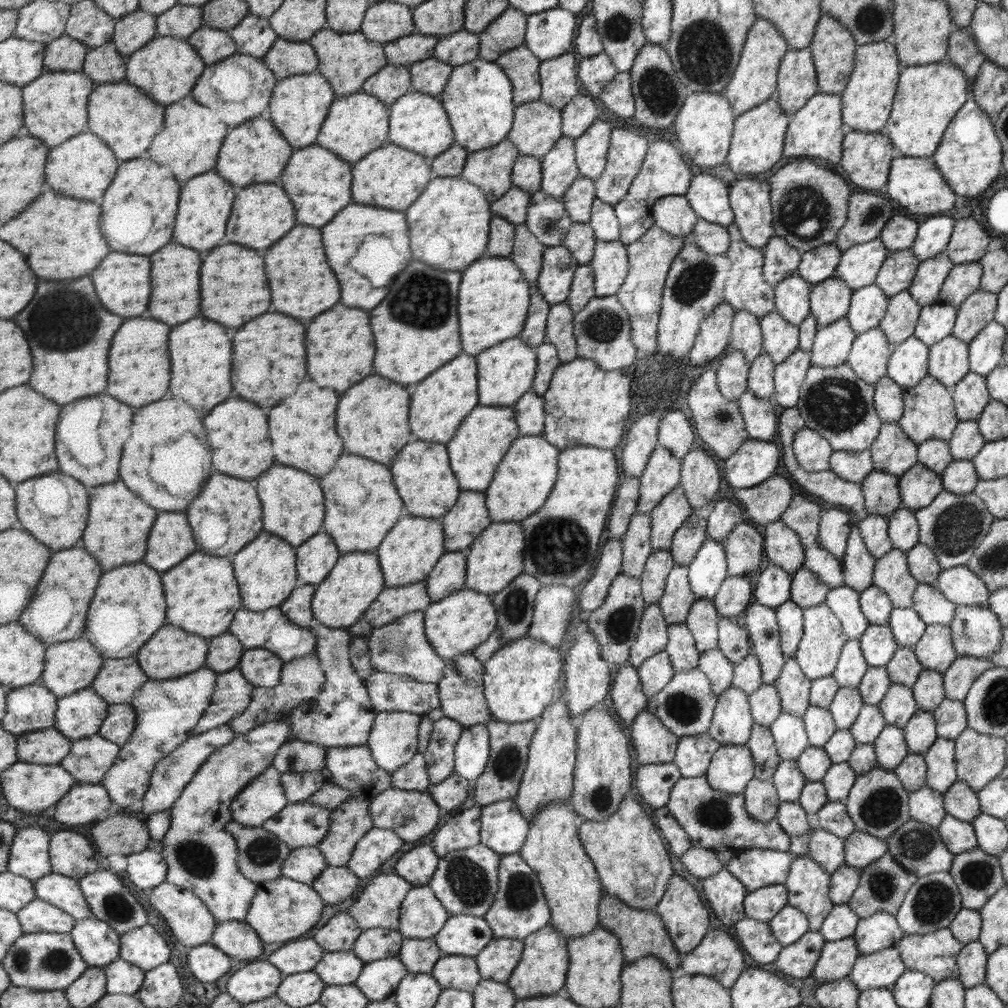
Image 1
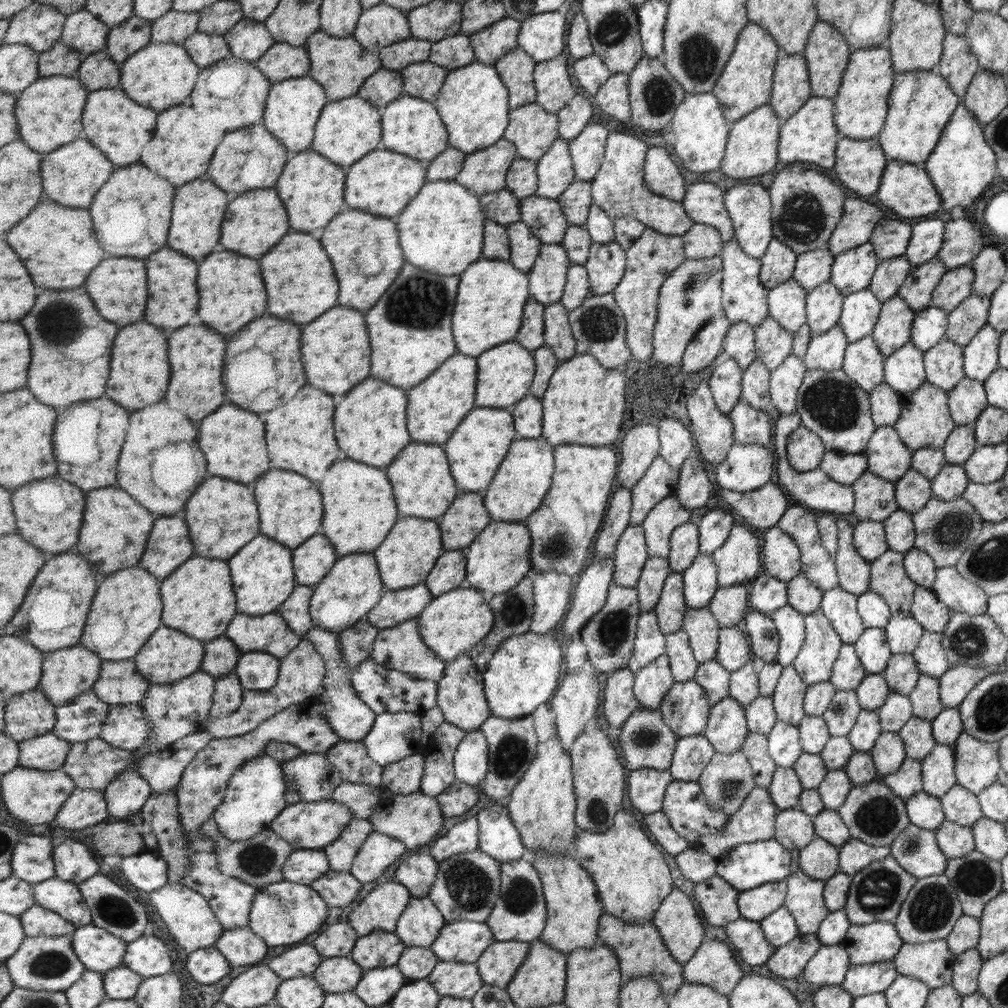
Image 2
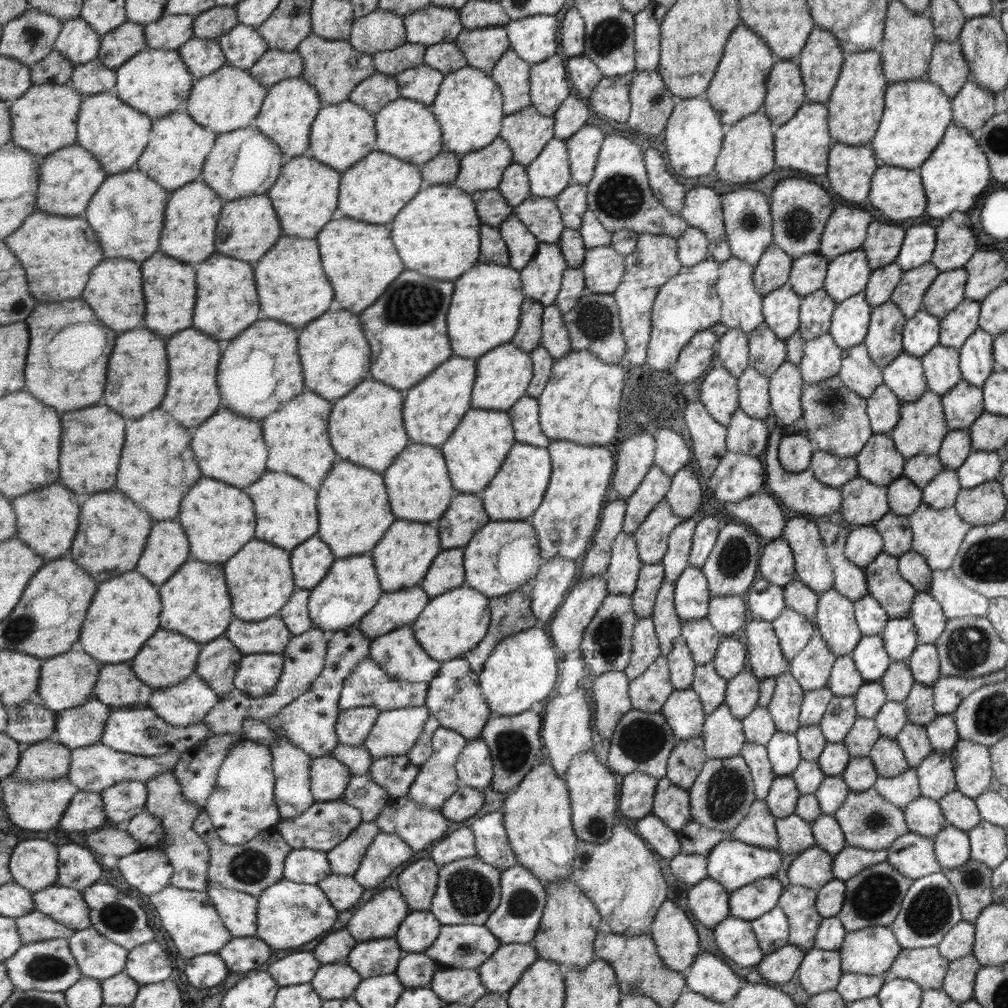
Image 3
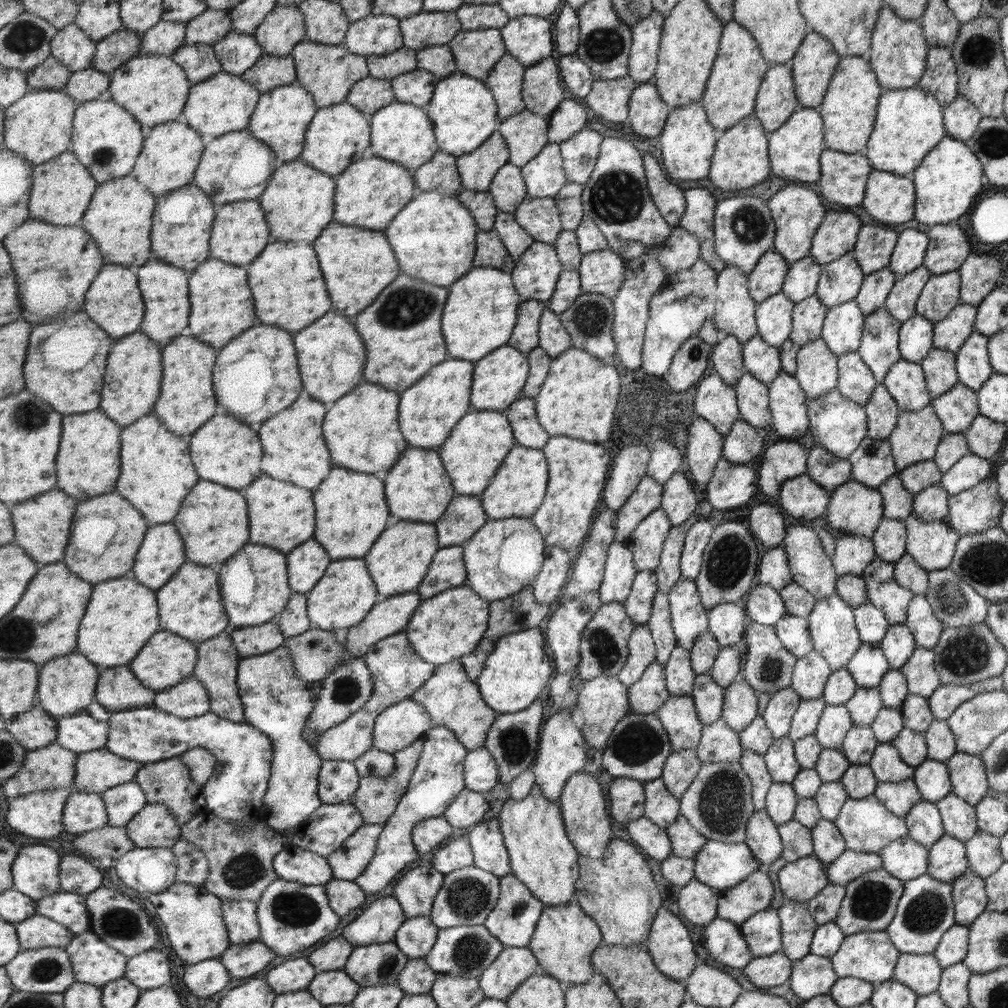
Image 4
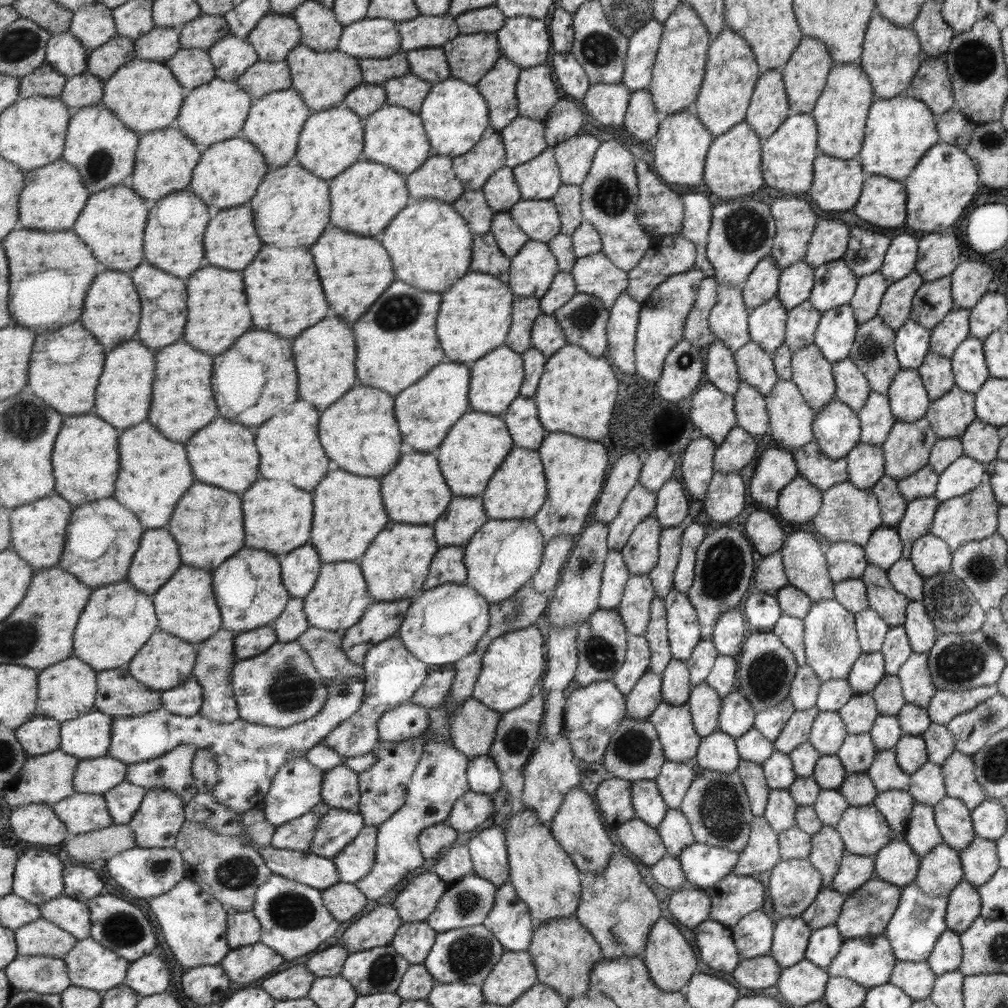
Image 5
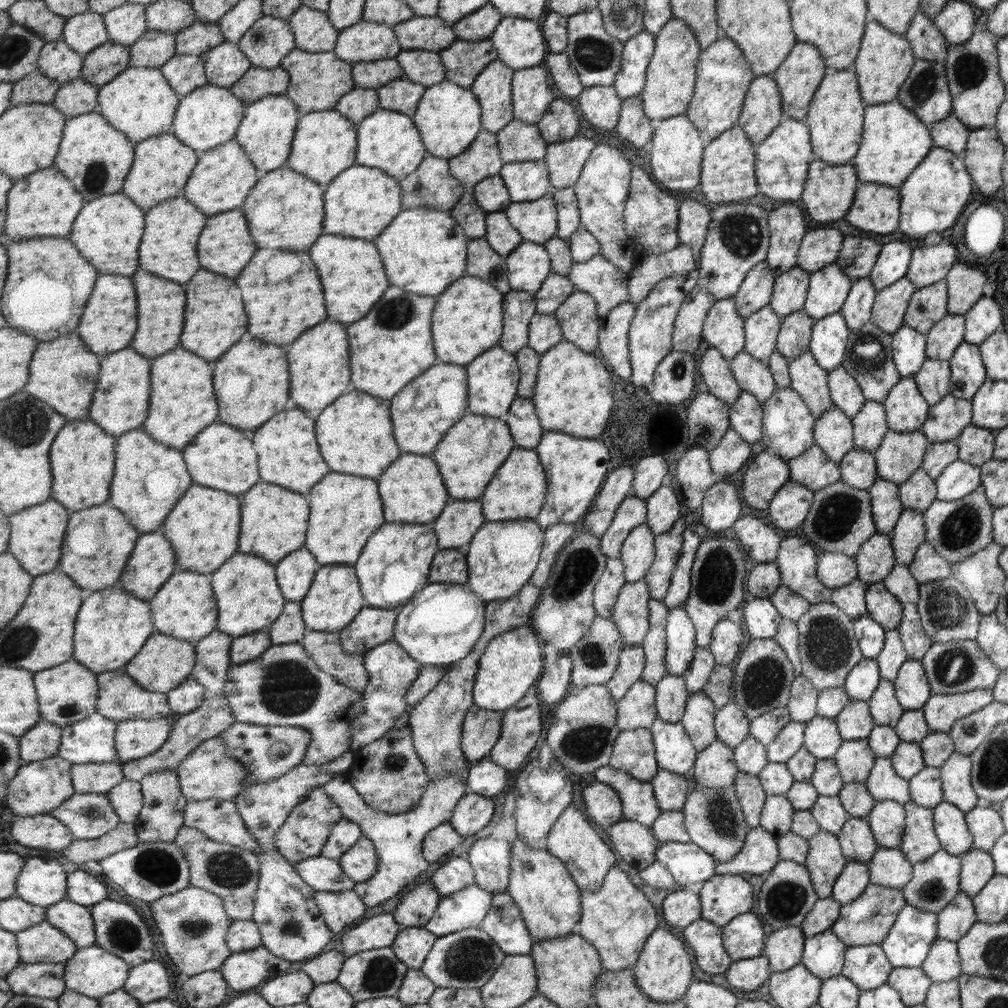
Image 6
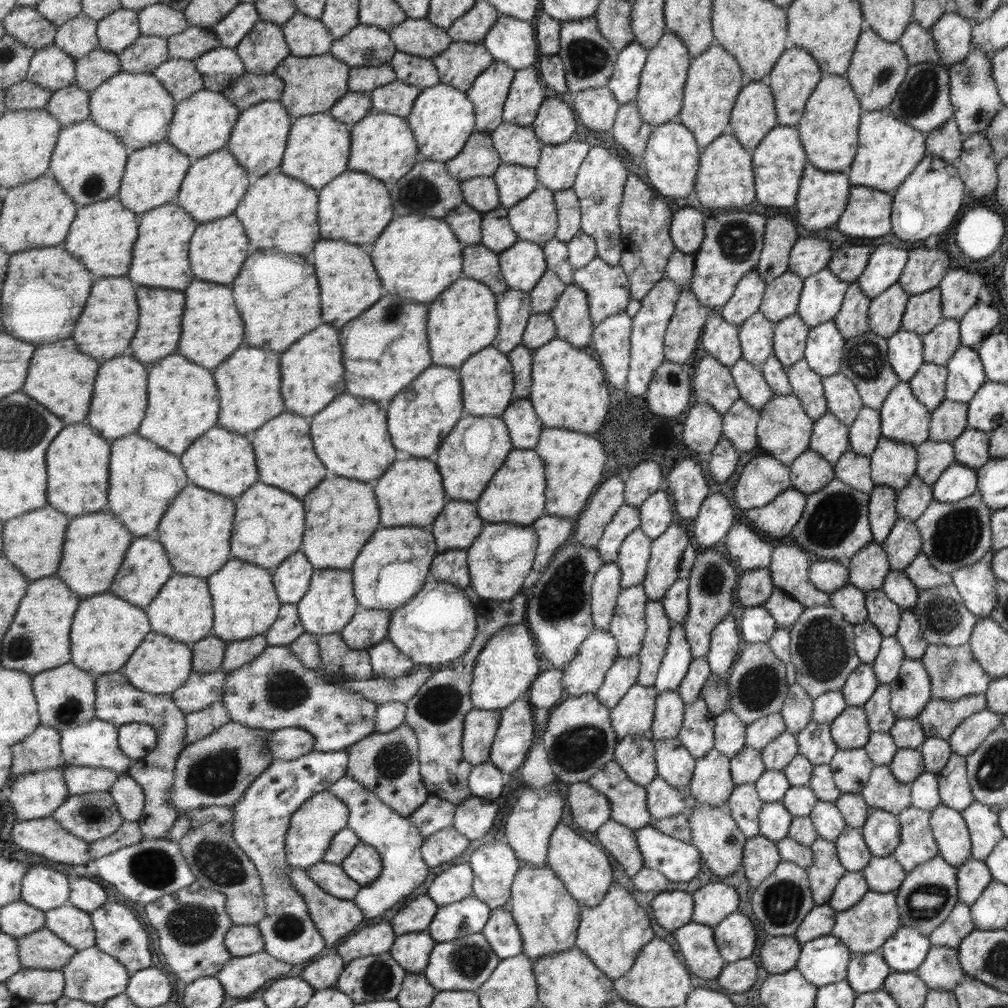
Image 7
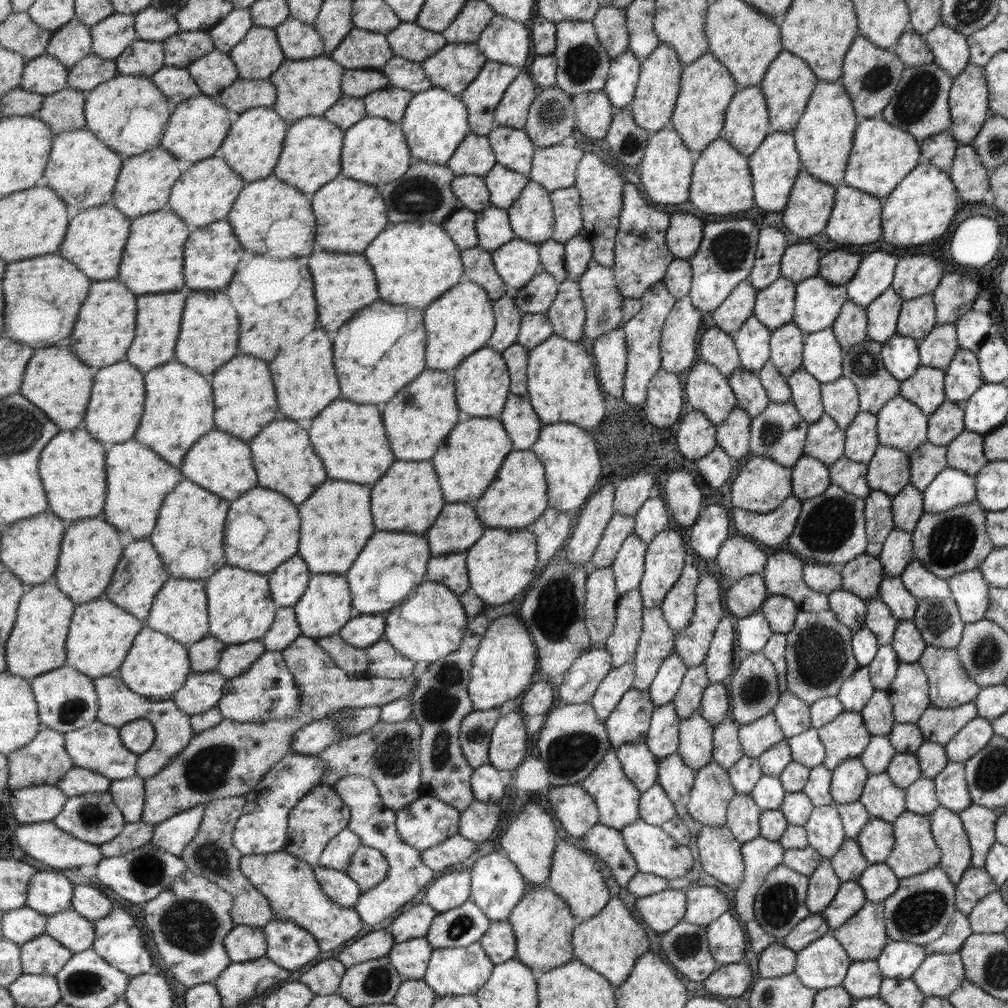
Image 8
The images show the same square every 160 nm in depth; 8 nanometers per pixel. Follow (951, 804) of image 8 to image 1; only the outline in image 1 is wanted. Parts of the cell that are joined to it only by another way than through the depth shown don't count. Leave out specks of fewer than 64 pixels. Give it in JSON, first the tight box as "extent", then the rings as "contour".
{"extent":[953,727,1006,792],"contour":[[[965,727],[953,741],[956,780],[964,782],[971,790],[977,792],[992,778],[1006,773],[1005,741],[1003,738],[979,734]]]}

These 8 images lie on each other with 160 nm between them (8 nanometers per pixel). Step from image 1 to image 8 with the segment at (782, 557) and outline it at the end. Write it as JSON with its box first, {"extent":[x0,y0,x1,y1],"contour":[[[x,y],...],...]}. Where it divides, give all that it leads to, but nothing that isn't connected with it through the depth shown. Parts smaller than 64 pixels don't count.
{"extent":[726,574,768,619],"contour":[[[751,574],[731,584],[726,594],[726,608],[738,619],[758,611],[768,596],[762,575]]]}

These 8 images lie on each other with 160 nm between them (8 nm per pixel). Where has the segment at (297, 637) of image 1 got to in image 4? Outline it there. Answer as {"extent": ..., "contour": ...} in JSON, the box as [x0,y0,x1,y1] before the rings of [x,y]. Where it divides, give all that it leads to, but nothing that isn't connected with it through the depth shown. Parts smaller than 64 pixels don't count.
{"extent":[231,619,287,658],"contour":[[[277,619],[264,625],[235,628],[231,636],[242,658],[271,652],[283,646],[287,640]]]}

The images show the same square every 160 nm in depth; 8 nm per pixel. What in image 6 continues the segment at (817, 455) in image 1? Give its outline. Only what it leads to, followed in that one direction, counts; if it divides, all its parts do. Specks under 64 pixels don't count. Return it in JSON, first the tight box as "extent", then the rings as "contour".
{"extent":[741,452,789,514],"contour":[[[761,452],[757,454],[743,474],[741,496],[745,504],[757,508],[763,514],[771,504],[776,490],[785,485],[789,480],[788,462],[780,456]]]}

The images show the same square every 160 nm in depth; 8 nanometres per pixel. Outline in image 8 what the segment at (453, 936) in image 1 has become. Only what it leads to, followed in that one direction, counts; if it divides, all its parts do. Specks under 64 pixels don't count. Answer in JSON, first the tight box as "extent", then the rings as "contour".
{"extent":[425,942,496,997],"contour":[[[481,942],[467,947],[435,949],[425,975],[425,982],[436,990],[439,997],[450,995],[475,995],[489,982],[496,963],[489,958]]]}

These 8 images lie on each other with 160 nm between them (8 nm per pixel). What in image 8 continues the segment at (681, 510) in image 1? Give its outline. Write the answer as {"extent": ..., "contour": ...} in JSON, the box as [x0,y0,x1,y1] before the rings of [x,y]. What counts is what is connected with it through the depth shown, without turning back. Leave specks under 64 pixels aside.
{"extent":[611,534,648,595],"contour":[[[631,534],[621,547],[616,561],[611,566],[616,574],[616,589],[621,595],[640,587],[646,571],[648,546],[639,535]]]}

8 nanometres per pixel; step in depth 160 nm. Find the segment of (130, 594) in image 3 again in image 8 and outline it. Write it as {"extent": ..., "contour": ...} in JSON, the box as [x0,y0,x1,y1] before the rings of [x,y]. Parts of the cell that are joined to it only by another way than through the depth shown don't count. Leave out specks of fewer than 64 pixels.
{"extent":[68,599,147,679],"contour":[[[109,599],[76,605],[68,636],[68,665],[96,679],[118,673],[128,658],[137,635],[147,626],[140,618]]]}

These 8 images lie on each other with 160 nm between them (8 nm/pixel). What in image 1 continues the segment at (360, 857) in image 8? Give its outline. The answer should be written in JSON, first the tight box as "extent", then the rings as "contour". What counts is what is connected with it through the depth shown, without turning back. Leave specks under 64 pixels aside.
{"extent":[316,745,392,866],"contour":[[[368,745],[328,748],[326,768],[332,772],[332,782],[352,792],[352,797],[332,814],[332,828],[316,847],[325,855],[329,866],[347,866],[357,843],[374,827],[370,806],[372,800],[392,786],[392,773],[381,768]]]}

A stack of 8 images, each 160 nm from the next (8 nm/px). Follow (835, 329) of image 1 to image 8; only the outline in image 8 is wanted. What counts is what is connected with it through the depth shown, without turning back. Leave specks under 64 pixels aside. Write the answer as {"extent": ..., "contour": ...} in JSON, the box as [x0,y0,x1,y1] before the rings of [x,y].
{"extent":[785,368,824,424],"contour":[[[804,368],[795,370],[785,379],[790,391],[790,402],[799,412],[801,419],[807,424],[816,422],[824,414],[820,400],[821,383]]]}

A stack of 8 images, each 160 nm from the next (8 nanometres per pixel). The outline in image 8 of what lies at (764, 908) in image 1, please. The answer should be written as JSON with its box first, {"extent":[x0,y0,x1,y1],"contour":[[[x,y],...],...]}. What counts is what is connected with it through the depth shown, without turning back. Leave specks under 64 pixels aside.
{"extent":[684,885,731,926],"contour":[[[693,885],[686,892],[688,896],[687,916],[684,920],[697,923],[699,926],[708,926],[731,908],[729,898],[713,886]]]}

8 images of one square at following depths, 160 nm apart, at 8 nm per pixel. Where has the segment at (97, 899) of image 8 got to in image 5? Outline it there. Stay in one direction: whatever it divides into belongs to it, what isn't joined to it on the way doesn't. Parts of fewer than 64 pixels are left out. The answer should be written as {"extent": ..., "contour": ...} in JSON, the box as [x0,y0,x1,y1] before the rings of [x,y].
{"extent":[64,866,105,902],"contour":[[[64,866],[64,893],[71,898],[79,899],[80,902],[89,902],[99,897],[105,888],[105,882],[101,876],[83,866]]]}

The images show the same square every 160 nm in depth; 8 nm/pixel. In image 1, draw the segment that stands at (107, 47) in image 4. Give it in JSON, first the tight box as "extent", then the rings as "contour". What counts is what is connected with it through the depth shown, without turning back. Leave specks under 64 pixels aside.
{"extent":[112,7,158,56],"contour":[[[140,7],[116,21],[112,42],[121,55],[131,56],[158,35],[158,16]]]}

